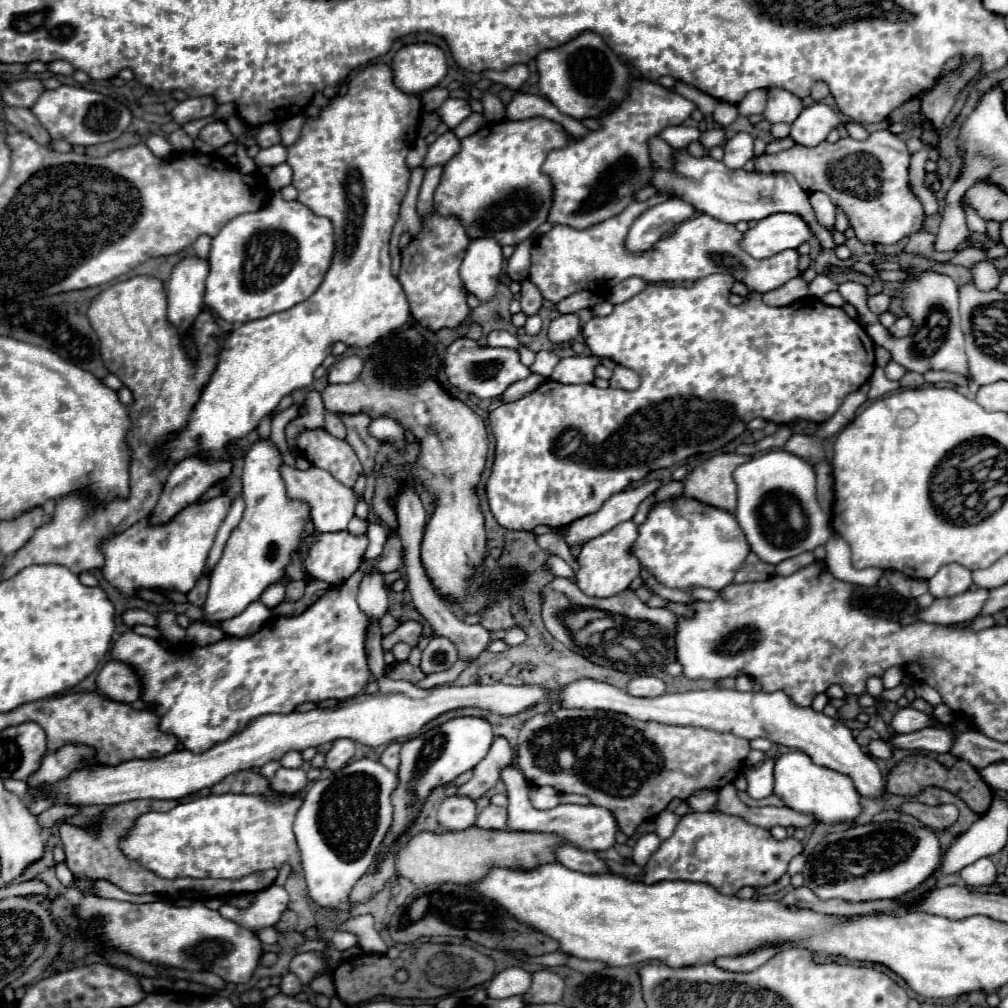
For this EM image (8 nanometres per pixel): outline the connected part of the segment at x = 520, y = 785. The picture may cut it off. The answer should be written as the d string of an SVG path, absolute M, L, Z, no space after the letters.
M507 766L501 770L501 780L507 786L507 796L509 796L509 806L507 806L507 830L517 830L517 832L555 832L563 836L569 844L575 844L579 848L587 848L593 852L607 850L615 844L615 834L617 834L617 824L615 818L611 816L609 810L599 808L599 806L577 806L577 804L559 804L551 810L537 810L531 806L529 796L527 796L527 780L523 778L521 770Z

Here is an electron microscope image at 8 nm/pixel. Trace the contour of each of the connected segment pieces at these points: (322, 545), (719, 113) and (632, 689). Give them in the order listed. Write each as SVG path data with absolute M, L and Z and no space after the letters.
M349 532L321 534L305 560L307 572L331 586L343 584L359 568L365 548L367 536L351 536Z
M717 102L715 112L713 112L713 120L715 120L717 124L721 124L723 128L727 128L737 116L739 116L739 112L737 112L737 106L735 106L735 104Z
M637 676L627 684L631 696L655 696L665 692L665 682L655 676Z

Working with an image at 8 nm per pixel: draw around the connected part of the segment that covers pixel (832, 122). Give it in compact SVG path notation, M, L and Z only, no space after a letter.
M815 102L803 108L803 112L791 124L791 138L803 146L817 146L839 124L839 116L827 104Z

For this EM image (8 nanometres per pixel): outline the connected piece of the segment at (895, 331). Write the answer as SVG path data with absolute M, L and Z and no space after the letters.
M903 316L903 318L897 318L897 322L891 326L891 334L893 336L907 336L909 332L911 332L911 326L913 326L913 322L911 322L911 318L909 316Z

